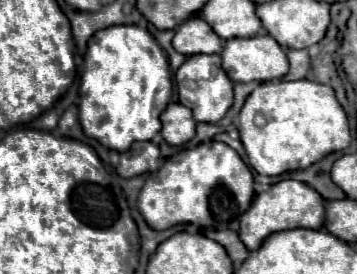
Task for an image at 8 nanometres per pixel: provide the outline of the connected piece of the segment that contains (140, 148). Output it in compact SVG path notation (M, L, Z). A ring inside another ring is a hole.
M152 140L134 142L130 150L121 154L117 172L124 178L152 172L158 168L158 158L160 158L160 150Z

